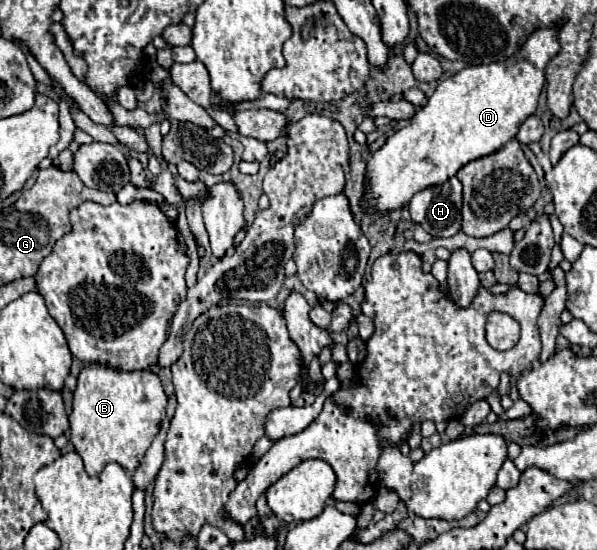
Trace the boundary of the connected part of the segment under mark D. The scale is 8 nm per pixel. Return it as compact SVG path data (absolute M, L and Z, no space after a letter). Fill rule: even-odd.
M537 29L531 37L527 37L525 45L517 55L507 59L505 63L491 63L491 65L475 65L459 71L453 77L439 81L435 93L427 99L427 105L421 107L419 113L413 115L407 127L399 129L391 135L381 149L373 153L367 163L367 189L361 197L359 205L367 211L377 209L379 213L397 211L407 207L411 197L421 189L443 185L449 177L453 177L463 165L485 157L489 153L499 151L507 141L511 141L519 129L519 125L535 113L541 89L545 85L545 65L551 57L559 53L557 33L553 29Z

